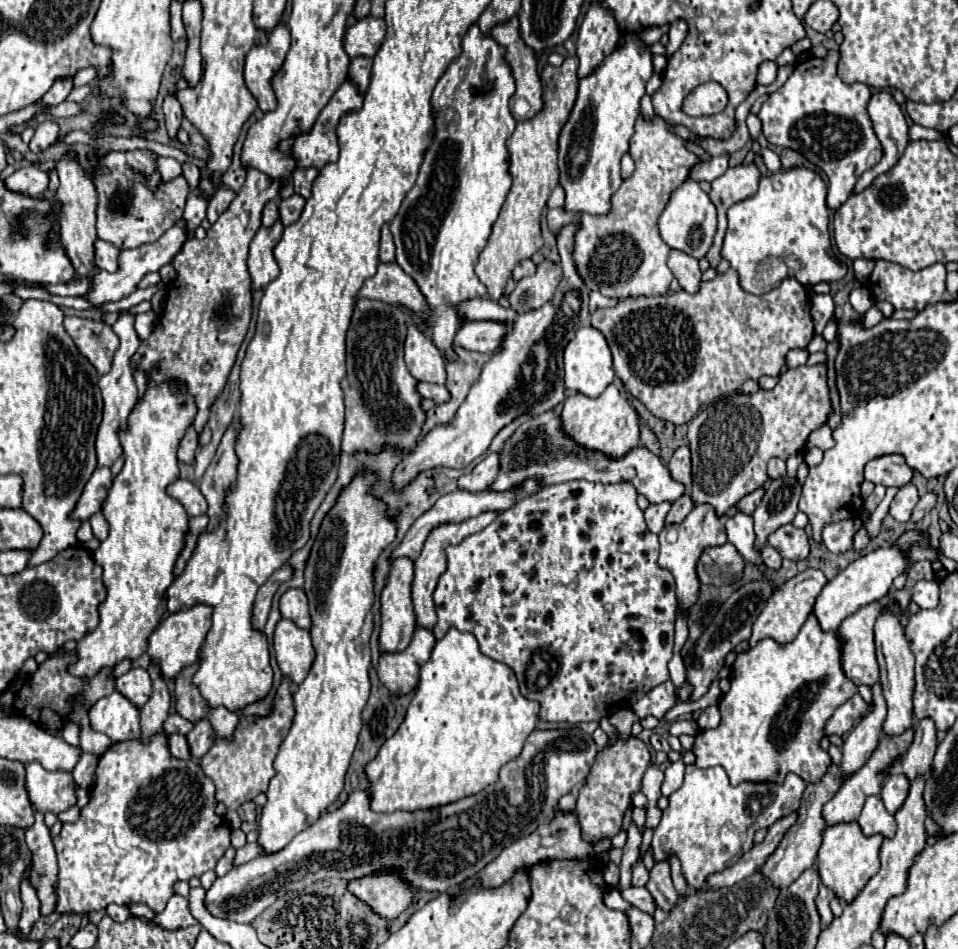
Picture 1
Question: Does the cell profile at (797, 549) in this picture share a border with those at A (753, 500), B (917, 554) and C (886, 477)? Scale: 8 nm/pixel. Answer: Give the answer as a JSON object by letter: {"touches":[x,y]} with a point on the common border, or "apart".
{"A":"apart","B":"apart","C":"apart"}

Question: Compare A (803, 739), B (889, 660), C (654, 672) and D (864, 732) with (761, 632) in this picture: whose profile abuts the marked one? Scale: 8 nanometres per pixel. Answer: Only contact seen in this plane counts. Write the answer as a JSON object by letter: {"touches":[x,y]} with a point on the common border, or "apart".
{"A":{"touches":[785,642]},"B":"apart","C":"apart","D":"apart"}

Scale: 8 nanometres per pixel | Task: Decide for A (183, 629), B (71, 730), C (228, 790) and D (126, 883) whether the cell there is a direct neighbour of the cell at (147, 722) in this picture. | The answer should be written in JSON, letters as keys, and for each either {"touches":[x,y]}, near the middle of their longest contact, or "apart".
{"A":{"touches":[159,670]},"B":"apart","C":"apart","D":{"touches":[150,738]}}

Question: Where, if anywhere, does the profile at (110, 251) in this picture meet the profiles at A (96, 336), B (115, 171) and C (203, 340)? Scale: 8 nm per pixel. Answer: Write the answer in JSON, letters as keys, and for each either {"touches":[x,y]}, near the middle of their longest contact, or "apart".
{"A":"apart","B":{"touches":[109,242]},"C":"apart"}

